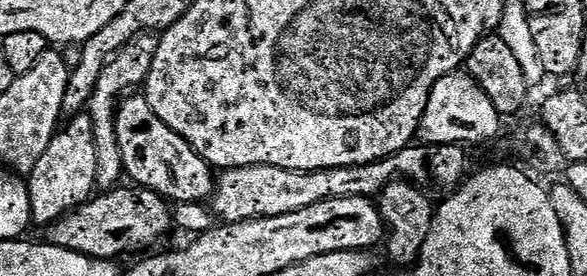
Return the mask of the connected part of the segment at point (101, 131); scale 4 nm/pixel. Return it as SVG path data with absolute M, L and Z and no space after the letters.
M143 34L132 43L126 44L101 71L100 79L96 82L96 90L93 91L93 96L87 104L87 113L92 118L93 133L96 136L96 176L99 189L112 190L119 185L121 181L119 178L123 177L125 168L115 130L118 106L125 94L135 91L136 86L145 85L152 64L155 62L158 41L159 39L155 35Z

